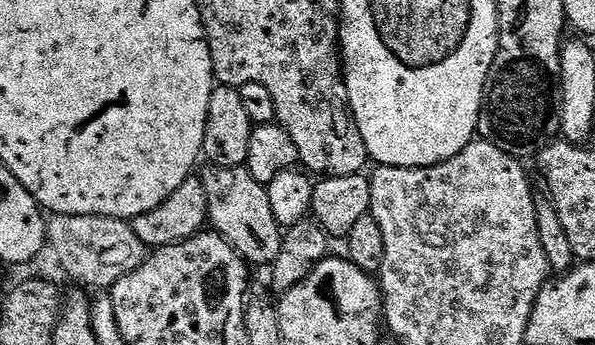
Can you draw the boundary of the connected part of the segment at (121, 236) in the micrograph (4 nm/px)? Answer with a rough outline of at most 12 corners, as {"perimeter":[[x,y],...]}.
{"perimeter":[[46,218],[49,253],[79,285],[110,290],[143,262],[130,221]]}

